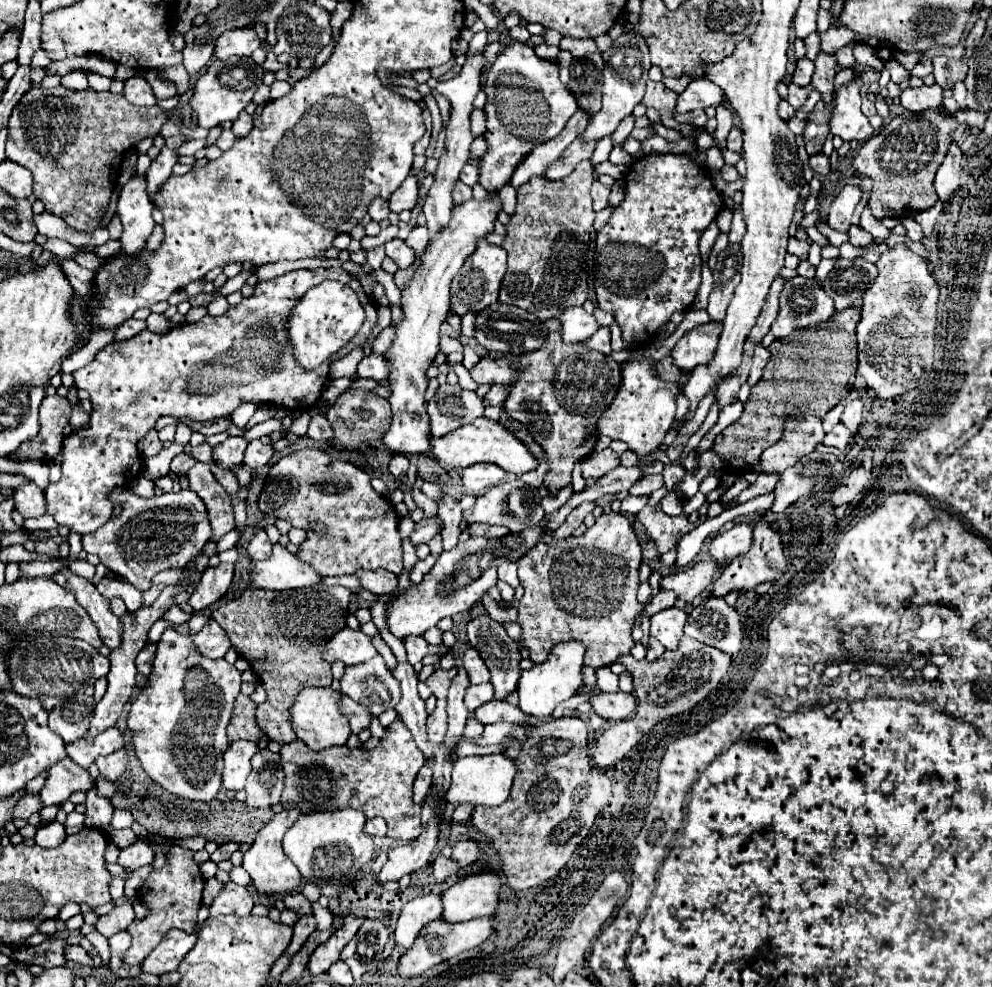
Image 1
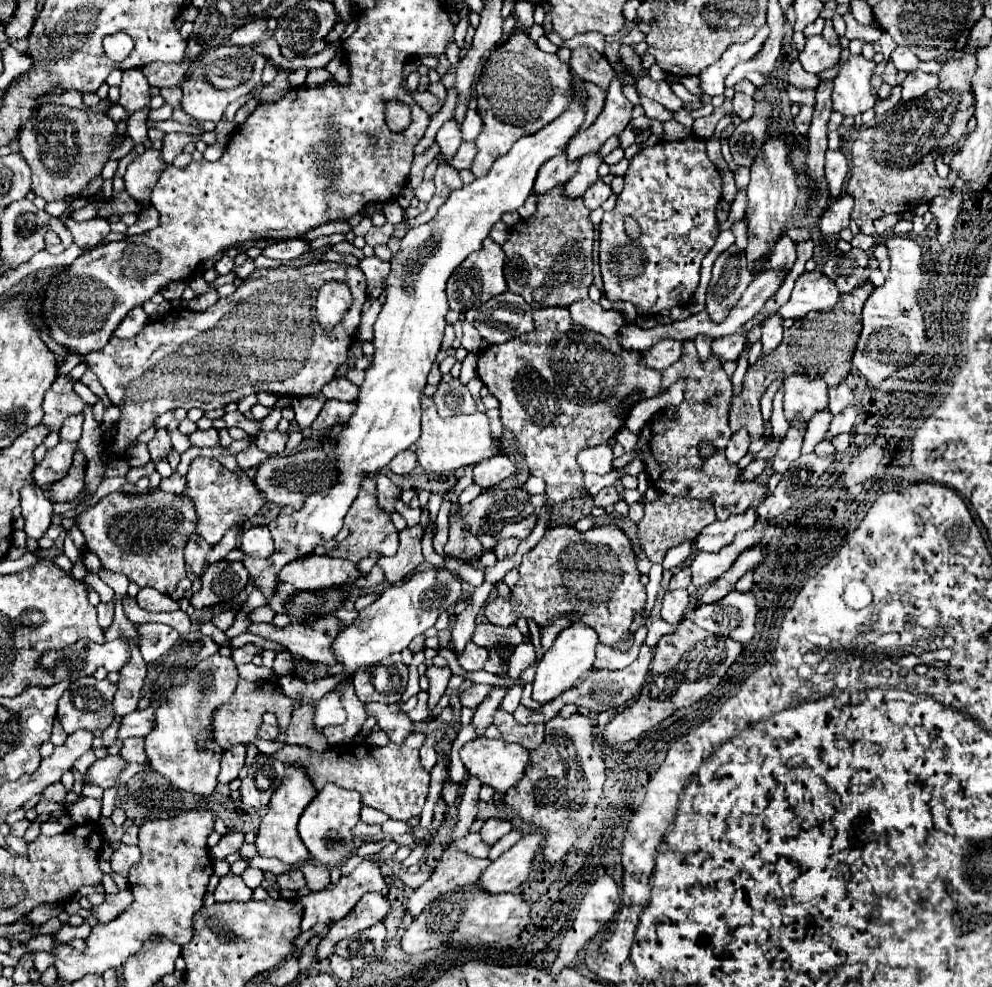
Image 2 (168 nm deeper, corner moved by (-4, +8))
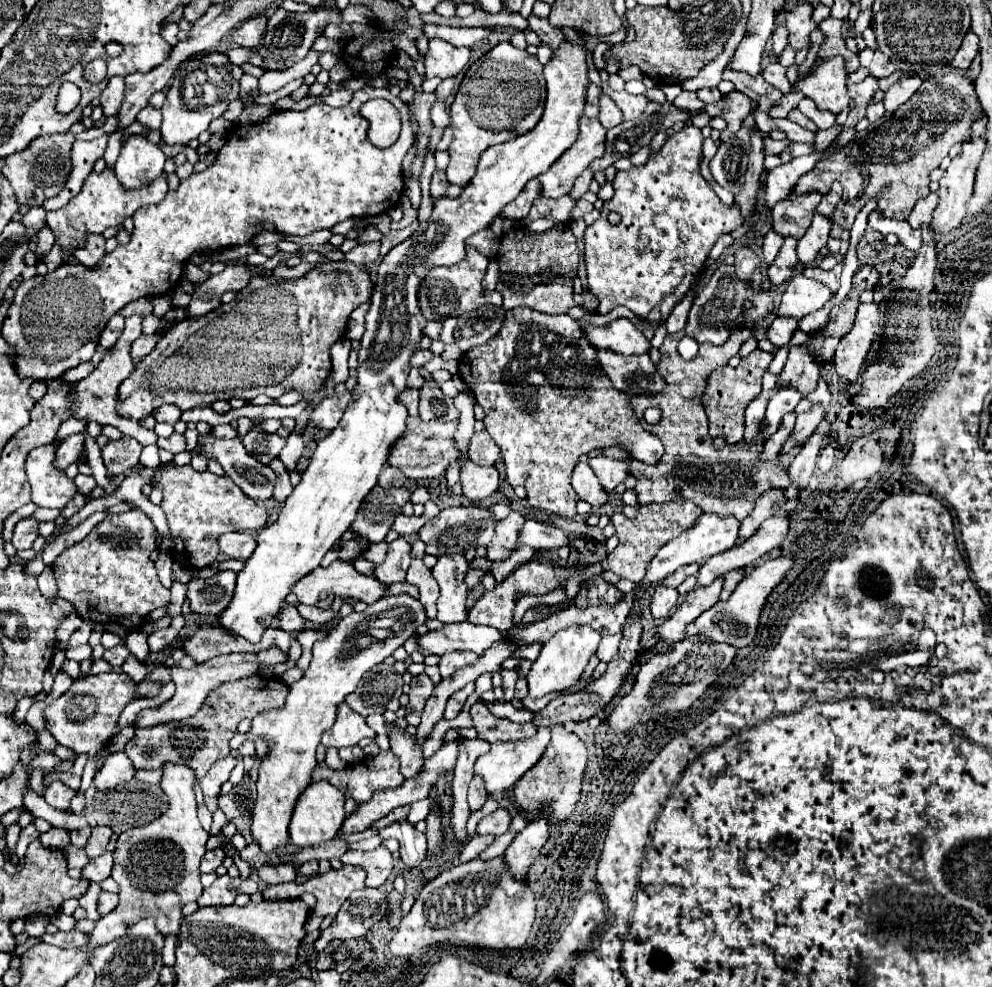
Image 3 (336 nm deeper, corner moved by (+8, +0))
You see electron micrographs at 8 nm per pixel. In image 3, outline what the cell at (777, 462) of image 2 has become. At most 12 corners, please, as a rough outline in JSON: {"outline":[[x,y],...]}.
{"outline":[[813,404],[797,416],[791,438],[803,442],[825,418],[825,408]]}

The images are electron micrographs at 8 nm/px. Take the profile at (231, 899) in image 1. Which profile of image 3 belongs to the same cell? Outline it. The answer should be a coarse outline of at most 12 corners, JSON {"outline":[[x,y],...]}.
{"outline":[[219,876],[197,900],[199,906],[233,904],[241,877]]}

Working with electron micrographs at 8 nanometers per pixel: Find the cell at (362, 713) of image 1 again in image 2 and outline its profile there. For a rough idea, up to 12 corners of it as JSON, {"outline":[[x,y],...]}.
{"outline":[[379,702],[365,704],[369,718],[401,744],[413,732],[407,714],[389,712]]}

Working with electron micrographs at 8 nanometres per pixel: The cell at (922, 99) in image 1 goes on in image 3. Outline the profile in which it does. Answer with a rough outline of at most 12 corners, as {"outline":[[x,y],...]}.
{"outline":[[919,76],[899,78],[883,98],[887,112],[895,112],[921,86]]}

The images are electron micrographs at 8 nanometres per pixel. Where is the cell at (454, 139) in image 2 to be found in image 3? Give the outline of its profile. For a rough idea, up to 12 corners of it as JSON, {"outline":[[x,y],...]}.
{"outline":[[441,100],[431,106],[431,122],[437,128],[449,124],[449,112]]}

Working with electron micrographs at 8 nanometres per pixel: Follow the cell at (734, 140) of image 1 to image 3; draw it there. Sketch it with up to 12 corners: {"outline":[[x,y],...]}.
{"outline":[[741,92],[729,94],[727,128],[721,142],[741,128],[745,116],[757,106]]}

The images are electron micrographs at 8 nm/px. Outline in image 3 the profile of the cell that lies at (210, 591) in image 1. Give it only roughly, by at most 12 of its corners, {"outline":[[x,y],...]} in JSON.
{"outline":[[235,572],[193,578],[191,610],[221,614],[235,592]]}

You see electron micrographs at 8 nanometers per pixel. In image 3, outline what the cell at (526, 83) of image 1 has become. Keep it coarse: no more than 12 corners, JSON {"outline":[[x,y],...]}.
{"outline":[[497,44],[451,104],[447,178],[543,114],[543,66]]}

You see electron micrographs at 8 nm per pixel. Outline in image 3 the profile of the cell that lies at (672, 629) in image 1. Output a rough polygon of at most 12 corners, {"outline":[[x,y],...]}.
{"outline":[[665,584],[655,588],[651,614],[667,620],[677,606],[677,590]]}

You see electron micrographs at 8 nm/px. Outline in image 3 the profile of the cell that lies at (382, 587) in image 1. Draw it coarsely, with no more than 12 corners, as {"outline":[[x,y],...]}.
{"outline":[[397,538],[387,546],[387,558],[375,564],[383,584],[403,582],[411,544]]}

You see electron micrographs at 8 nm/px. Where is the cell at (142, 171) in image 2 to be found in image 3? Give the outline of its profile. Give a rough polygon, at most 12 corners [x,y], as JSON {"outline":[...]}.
{"outline":[[131,136],[115,162],[125,188],[141,188],[163,172],[167,156]]}

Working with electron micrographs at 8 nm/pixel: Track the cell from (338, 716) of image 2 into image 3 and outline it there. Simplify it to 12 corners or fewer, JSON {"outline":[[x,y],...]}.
{"outline":[[383,596],[313,646],[265,738],[251,832],[283,848],[315,750],[363,674],[425,622]]}

